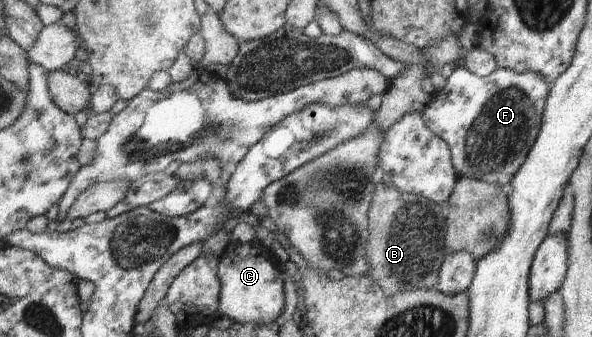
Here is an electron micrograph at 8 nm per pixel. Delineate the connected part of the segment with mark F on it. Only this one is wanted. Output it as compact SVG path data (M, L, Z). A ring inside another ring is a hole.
M459 63L452 75L444 80L440 93L433 94L431 101L423 108L422 117L426 127L440 137L449 148L451 163L457 178L475 177L486 183L508 185L518 167L526 161L530 149L540 132L543 110L552 84L534 71L518 73L514 69L497 68L485 77L474 75Z

